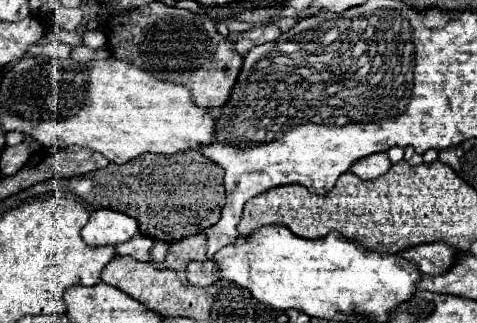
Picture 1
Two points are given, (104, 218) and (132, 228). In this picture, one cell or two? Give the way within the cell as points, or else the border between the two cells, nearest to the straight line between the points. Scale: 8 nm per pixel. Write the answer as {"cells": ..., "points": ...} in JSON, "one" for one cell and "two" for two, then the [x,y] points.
{"cells":"one","points":[[117,222]]}

